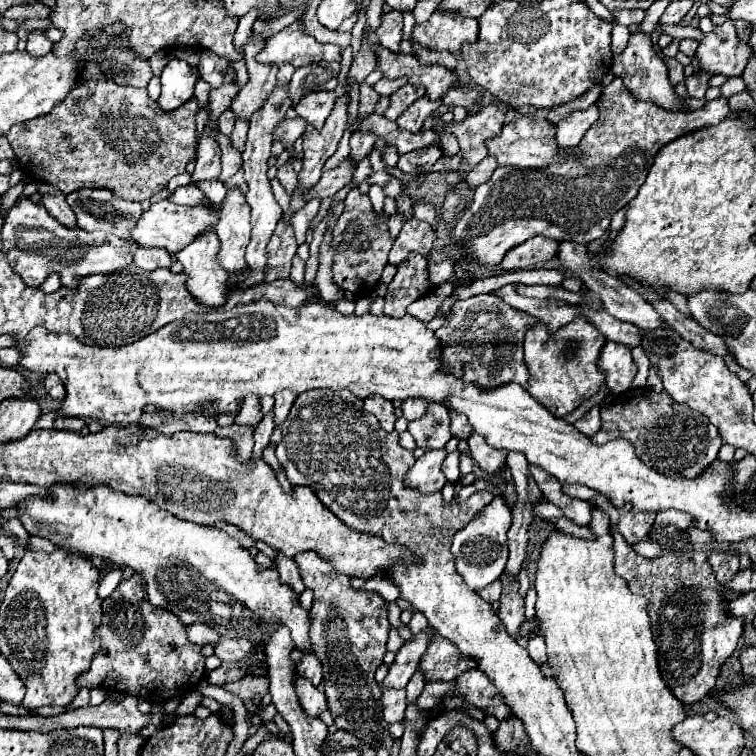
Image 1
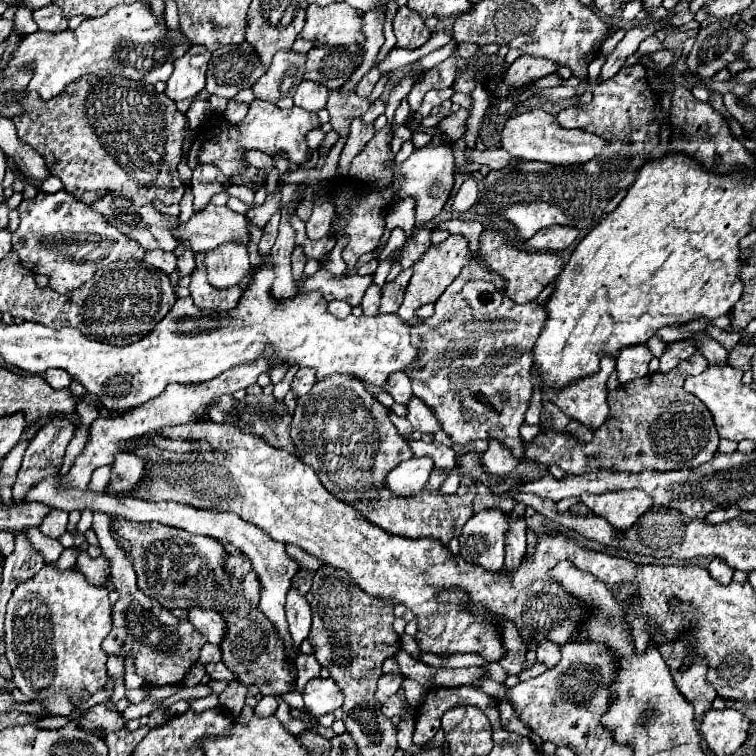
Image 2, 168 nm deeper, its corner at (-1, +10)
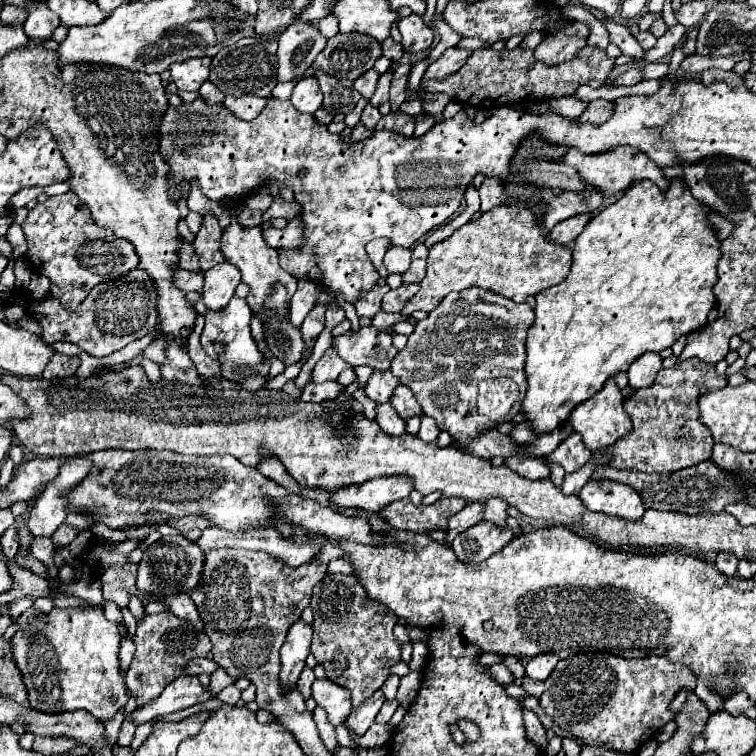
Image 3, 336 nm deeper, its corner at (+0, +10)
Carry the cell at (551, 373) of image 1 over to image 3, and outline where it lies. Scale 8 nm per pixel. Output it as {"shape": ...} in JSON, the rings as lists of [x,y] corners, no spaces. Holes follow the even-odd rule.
{"shape":[[[610,379],[606,383],[606,389],[602,389],[602,393],[596,393],[588,401],[584,401],[584,405],[578,405],[574,409],[574,413],[570,415],[570,421],[568,423],[582,435],[582,441],[586,443],[586,447],[592,453],[598,451],[598,449],[604,449],[604,447],[614,445],[618,439],[626,437],[632,431],[632,419],[624,411],[624,397],[622,397],[620,389],[616,387],[616,381],[614,379]]]}

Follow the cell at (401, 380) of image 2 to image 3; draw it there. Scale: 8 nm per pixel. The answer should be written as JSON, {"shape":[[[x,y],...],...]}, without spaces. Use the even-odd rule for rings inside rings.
{"shape":[[[374,371],[372,377],[368,379],[366,385],[366,395],[374,401],[374,403],[386,403],[390,401],[390,395],[394,393],[394,389],[400,385],[398,377],[392,375],[392,371]]]}

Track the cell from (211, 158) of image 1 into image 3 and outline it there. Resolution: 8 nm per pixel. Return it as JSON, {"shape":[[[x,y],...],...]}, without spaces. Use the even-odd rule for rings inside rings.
{"shape":[[[204,215],[204,223],[194,241],[194,251],[200,259],[202,271],[208,271],[226,261],[226,257],[220,251],[220,237],[222,229],[218,225],[218,219],[214,215]]]}

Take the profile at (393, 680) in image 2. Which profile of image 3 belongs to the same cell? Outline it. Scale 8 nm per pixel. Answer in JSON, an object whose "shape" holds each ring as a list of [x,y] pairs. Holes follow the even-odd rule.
{"shape":[[[382,691],[374,693],[374,697],[366,699],[360,707],[354,709],[354,713],[352,713],[352,715],[348,717],[348,721],[346,721],[346,727],[352,729],[352,733],[354,733],[356,737],[362,737],[362,735],[368,731],[368,727],[374,723],[374,717],[376,717],[378,709],[382,707],[382,701],[384,701]]]}

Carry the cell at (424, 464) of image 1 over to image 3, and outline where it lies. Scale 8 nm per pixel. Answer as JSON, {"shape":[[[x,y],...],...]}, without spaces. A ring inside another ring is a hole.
{"shape":[[[378,477],[378,481],[366,481],[362,485],[348,485],[328,499],[334,507],[364,509],[378,513],[386,505],[398,499],[406,499],[412,487],[406,477]]]}

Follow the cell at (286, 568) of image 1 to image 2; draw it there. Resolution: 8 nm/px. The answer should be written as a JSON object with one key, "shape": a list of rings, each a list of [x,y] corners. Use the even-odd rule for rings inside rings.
{"shape":[[[291,587],[287,593],[287,605],[285,605],[287,621],[289,621],[289,633],[293,639],[293,645],[299,647],[303,639],[309,635],[311,627],[311,609],[305,597],[299,593],[297,587]]]}

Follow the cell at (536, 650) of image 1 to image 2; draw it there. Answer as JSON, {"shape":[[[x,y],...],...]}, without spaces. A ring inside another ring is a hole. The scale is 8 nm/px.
{"shape":[[[541,641],[539,647],[537,647],[537,661],[545,663],[547,667],[553,667],[559,663],[559,645],[553,643],[553,641]]]}

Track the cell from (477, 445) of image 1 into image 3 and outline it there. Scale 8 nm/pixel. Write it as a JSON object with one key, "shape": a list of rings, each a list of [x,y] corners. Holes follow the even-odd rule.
{"shape":[[[512,457],[506,461],[506,465],[520,473],[522,477],[528,477],[532,481],[538,481],[538,479],[548,479],[550,477],[550,465],[540,459],[540,457]]]}

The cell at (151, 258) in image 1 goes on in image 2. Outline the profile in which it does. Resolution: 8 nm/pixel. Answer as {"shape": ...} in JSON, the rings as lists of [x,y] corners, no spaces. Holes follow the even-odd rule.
{"shape":[[[151,249],[151,251],[145,251],[145,257],[143,261],[147,261],[149,265],[157,267],[157,269],[163,269],[167,275],[175,271],[177,267],[177,257],[169,251],[163,251],[163,249]]]}

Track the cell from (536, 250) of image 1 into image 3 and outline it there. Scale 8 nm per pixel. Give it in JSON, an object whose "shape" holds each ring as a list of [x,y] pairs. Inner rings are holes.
{"shape":[[[584,213],[584,215],[574,215],[574,217],[558,223],[552,229],[552,241],[558,243],[558,245],[568,245],[570,241],[574,241],[584,231],[590,217],[592,217],[590,213]]]}

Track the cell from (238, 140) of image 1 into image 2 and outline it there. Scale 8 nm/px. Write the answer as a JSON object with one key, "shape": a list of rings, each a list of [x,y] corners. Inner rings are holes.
{"shape":[[[229,101],[223,117],[225,117],[229,123],[237,125],[237,123],[241,123],[243,117],[247,115],[247,109],[249,109],[249,105],[245,105],[245,103],[233,103],[233,101]]]}

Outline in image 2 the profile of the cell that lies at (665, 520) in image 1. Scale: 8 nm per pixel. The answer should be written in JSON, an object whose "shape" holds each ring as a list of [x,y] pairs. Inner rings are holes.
{"shape":[[[719,509],[709,511],[709,515],[705,515],[703,519],[709,521],[709,523],[721,523],[721,521],[727,521],[727,519],[735,519],[737,515],[739,515],[737,509]]]}

